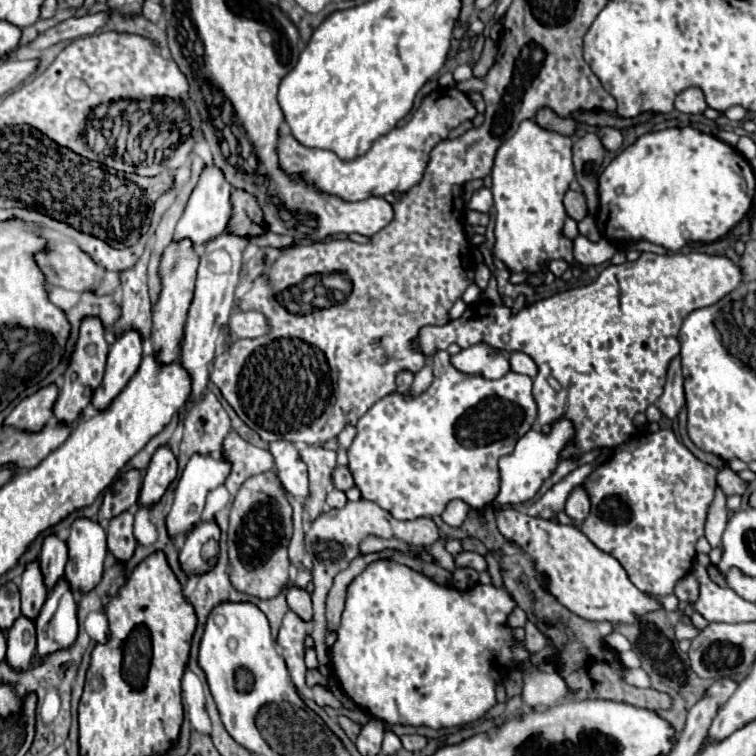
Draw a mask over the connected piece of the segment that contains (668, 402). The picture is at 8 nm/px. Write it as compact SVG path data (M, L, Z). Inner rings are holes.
M676 356L668 366L668 378L666 378L664 394L656 402L660 412L670 420L674 420L684 406L682 382L684 382L684 378L682 378L682 370L680 370L680 356Z

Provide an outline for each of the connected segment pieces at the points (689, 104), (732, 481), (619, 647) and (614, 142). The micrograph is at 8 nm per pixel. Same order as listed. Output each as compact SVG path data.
M692 86L692 88L686 88L682 94L678 94L676 110L686 112L686 114L702 114L706 110L706 98L704 98L702 90Z
M724 466L722 470L718 470L718 474L716 474L716 484L722 488L722 492L724 492L726 496L744 494L744 490L746 490L746 486L748 486L730 466Z
M612 632L608 638L606 638L606 644L610 646L610 650L614 652L624 652L624 650L630 650L630 642L620 634L620 632Z
M600 128L598 136L606 150L618 150L622 146L622 132L616 128Z

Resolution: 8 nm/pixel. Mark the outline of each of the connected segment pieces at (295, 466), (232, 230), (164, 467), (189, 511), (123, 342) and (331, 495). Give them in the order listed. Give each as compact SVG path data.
M288 440L270 442L270 452L274 456L278 478L286 492L290 492L296 498L306 498L308 496L306 464L300 460L300 454L294 448L294 444Z
M234 188L230 194L232 214L226 224L226 234L238 234L238 236L262 236L266 232L266 220L262 214L262 208L258 206L258 198L246 190Z
M168 446L158 448L144 474L138 504L148 506L148 508L158 504L160 498L164 496L164 492L168 490L170 482L176 478L176 470L178 470L178 464L176 464L176 458L170 452L170 448Z
M194 454L190 458L190 462L186 464L186 468L178 480L178 486L174 492L174 502L172 502L172 508L166 516L166 530L168 530L170 538L178 538L180 534L188 534L200 522L206 494L212 488L224 484L228 474L230 474L230 464L224 458L212 458L212 456L200 456L200 454Z
M128 332L120 336L108 352L104 380L92 398L96 410L106 410L106 406L126 388L126 382L138 372L138 362L142 362L142 338L138 332Z
M332 488L332 490L328 490L328 498L326 498L326 504L330 506L330 508L342 508L342 506L346 506L346 494L342 492L342 490L336 490L336 488Z

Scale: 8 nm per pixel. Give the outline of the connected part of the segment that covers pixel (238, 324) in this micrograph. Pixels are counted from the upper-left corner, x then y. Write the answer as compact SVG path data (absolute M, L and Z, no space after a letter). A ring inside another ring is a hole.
M254 310L232 312L224 330L230 338L258 338L268 332L268 322L264 314Z

